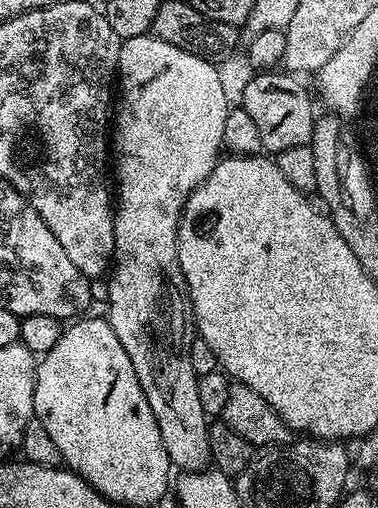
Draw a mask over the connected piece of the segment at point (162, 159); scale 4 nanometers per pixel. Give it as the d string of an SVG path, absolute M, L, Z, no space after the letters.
M152 33L124 40L117 62L121 104L115 107L111 151L117 154L118 187L116 183L115 245L108 276L107 318L111 329L115 329L115 337L119 337L119 345L127 349L127 357L131 357L131 365L135 365L135 377L139 377L147 405L151 405L151 413L155 413L155 421L159 421L159 437L163 437L163 449L167 449L169 462L181 473L204 471L211 463L210 420L199 402L199 376L191 369L191 339L185 336L187 292L177 252L177 226L189 195L209 176L223 151L223 124L231 102L225 96L225 83L217 67L216 62L195 57L187 53L187 49L175 49L175 45L167 45L167 41L156 39Z

